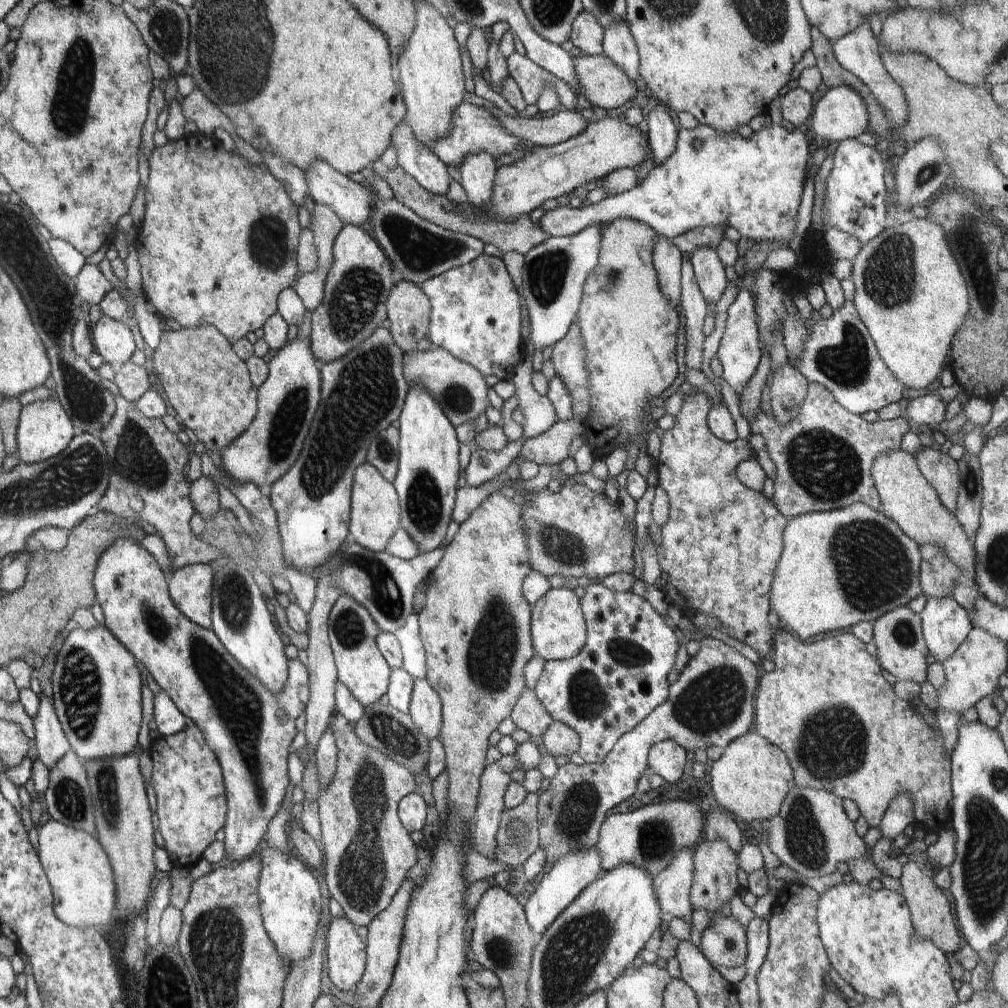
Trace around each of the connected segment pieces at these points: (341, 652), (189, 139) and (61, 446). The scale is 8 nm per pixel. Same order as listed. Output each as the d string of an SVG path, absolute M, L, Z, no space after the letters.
M340 595L331 608L327 629L337 668L337 680L346 685L363 707L378 703L388 690L392 669L378 650L376 637L381 630L372 615L353 596Z
M194 134L194 136L186 136L186 138L183 138L183 137L181 137L181 138L180 138L180 139L179 139L179 140L175 140L175 141L171 141L171 140L169 140L169 141L168 141L168 142L167 142L167 143L166 143L166 144L165 144L165 145L164 145L164 146L161 146L161 147L154 147L154 148L153 148L153 151L152 151L152 152L151 152L151 155L150 155L150 158L149 158L149 181L148 181L148 184L147 184L147 185L146 185L146 186L145 186L145 194L144 194L144 196L145 196L145 200L146 200L146 207L145 207L145 215L144 215L144 219L143 219L143 220L142 220L142 221L141 221L141 223L140 223L140 226L139 226L139 227L138 227L138 232L137 232L137 235L136 235L136 241L137 241L137 245L138 245L138 250L137 250L137 251L138 251L138 252L139 252L139 246L142 246L142 247L145 247L145 248L146 248L146 250L148 250L148 252L150 252L150 256L151 256L151 257L150 257L150 258L146 258L146 262L148 262L148 264L150 264L150 265L149 265L149 266L148 266L148 267L142 267L142 268L141 268L141 269L140 269L140 272L141 272L141 277L142 277L142 290L143 290L143 294L144 294L144 298L145 298L145 299L146 299L146 300L147 300L147 301L148 301L148 302L149 302L149 304L150 304L150 306L152 306L152 307L154 307L154 308L155 308L155 313L156 313L156 314L157 314L157 315L158 315L158 316L159 316L159 318L160 318L160 320L161 320L161 319L162 319L162 320L164 320L164 321L165 321L165 320L168 320L168 318L172 318L172 320L176 320L176 322L178 322L178 324L180 324L180 326L182 326L182 327L184 327L184 328L186 328L186 327L188 327L188 328L192 328L192 327L197 327L197 326L200 326L200 325L212 325L212 326L214 326L214 328L215 328L215 329L218 329L218 330L219 330L219 331L220 331L220 332L221 332L221 333L222 333L222 334L223 334L223 335L224 335L224 336L225 336L225 337L226 337L226 340L228 340L228 342L229 342L229 343L230 343L230 344L231 344L231 345L233 345L233 344L234 344L234 343L237 343L237 342L238 342L238 340L240 340L240 339L241 339L241 338L244 338L244 337L245 337L245 336L246 336L246 334L248 334L248 332L254 332L254 331L255 331L255 330L258 330L258 328L263 328L263 326L264 326L264 323L265 323L265 322L266 322L266 320L268 320L268 318L270 318L270 317L271 317L271 316L272 316L272 315L273 315L273 314L274 314L274 313L276 313L276 312L277 312L277 298L278 298L278 295L279 295L279 294L280 294L280 292L282 292L282 290L284 290L284 289L287 289L287 288L290 288L290 287L292 287L292 286L293 286L293 284L294 284L294 283L295 283L295 280L296 280L296 278L297 278L297 277L298 277L298 276L299 276L299 274L298 274L298 272L299 272L299 270L298 270L298 269L297 269L297 262L296 262L296 253L295 253L295 252L296 252L296 247L297 247L297 246L298 246L298 243L299 243L299 234L300 234L300 231L301 231L301 228L300 228L300 225L299 225L299 223L298 223L298 207L297 207L297 206L296 206L296 205L295 205L295 204L292 204L292 201L291 201L291 198L290 198L290 197L289 197L289 194L288 194L288 193L287 193L287 192L286 192L286 191L285 191L285 190L284 190L284 187L283 187L283 184L282 184L282 183L281 183L281 182L280 182L280 181L279 181L279 180L278 180L278 179L277 179L277 178L274 178L274 176L272 176L272 173L271 173L271 172L270 172L270 171L269 171L269 170L268 170L268 167L267 167L267 166L266 166L266 165L264 165L264 164L260 164L260 165L254 165L254 163L252 163L252 162L250 162L250 161L248 161L248 160L247 160L247 159L246 159L246 158L244 158L244 157L243 157L243 156L242 156L242 155L240 155L240 154L238 154L238 153L237 153L237 154L234 154L234 152L232 152L232 154L230 154L230 152L228 152L228 151L226 151L226 150L225 150L225 149L224 149L224 147L223 147L223 146L222 146L222 143L221 143L221 142L220 142L220 141L219 141L219 140L218 140L218 141L217 141L217 140L216 140L216 139L215 139L215 138L209 138L209 137L205 137L205 138L202 138L202 136L200 136L200 134Z
M38 399L21 408L16 431L17 454L22 462L35 463L60 454L72 440L72 421L58 399Z

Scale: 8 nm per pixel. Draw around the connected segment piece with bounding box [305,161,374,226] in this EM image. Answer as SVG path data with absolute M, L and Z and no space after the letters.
M316 161L305 175L313 202L331 208L344 224L362 226L371 217L374 197L360 183L340 174L324 161Z

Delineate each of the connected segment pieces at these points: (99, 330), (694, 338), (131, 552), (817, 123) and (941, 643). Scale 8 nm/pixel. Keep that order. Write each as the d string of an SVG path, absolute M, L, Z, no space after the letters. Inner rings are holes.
M103 314L98 320L91 337L95 352L100 354L106 363L115 367L128 362L136 350L134 336L128 325L108 315Z
M684 256L681 262L681 306L687 324L685 364L687 370L700 371L705 339L702 325L707 315L707 304L699 291L691 260Z
M130 537L117 538L98 558L93 576L95 602L104 614L105 627L142 662L158 686L174 701L176 708L202 731L206 744L221 766L227 798L227 817L223 841L225 855L241 863L258 856L264 846L268 825L278 812L288 781L288 748L296 736L294 722L307 707L309 672L297 659L288 661L289 676L281 693L271 693L255 676L244 670L224 648L216 633L192 622L172 602L168 577L154 557Z
M848 85L830 88L812 113L812 128L820 138L838 142L869 129L869 112L862 95Z
M950 597L928 599L919 614L924 642L936 662L946 662L972 630L966 611Z

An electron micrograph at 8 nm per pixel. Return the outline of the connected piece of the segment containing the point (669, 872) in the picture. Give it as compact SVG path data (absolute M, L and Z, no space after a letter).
M682 849L673 861L652 879L654 896L663 916L683 918L690 926L694 908L689 894L694 871L693 849Z

